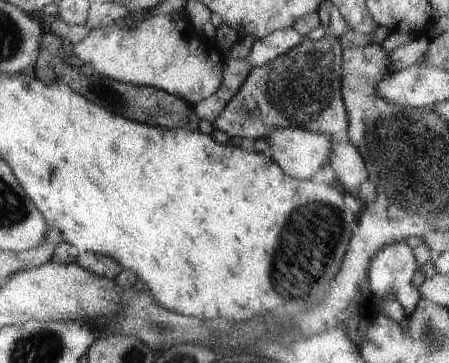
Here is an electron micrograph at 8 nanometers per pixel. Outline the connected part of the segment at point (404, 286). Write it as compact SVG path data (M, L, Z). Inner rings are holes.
M405 241L386 245L370 261L369 289L378 297L393 297L411 313L420 300L419 286L412 278L419 269L412 248Z

